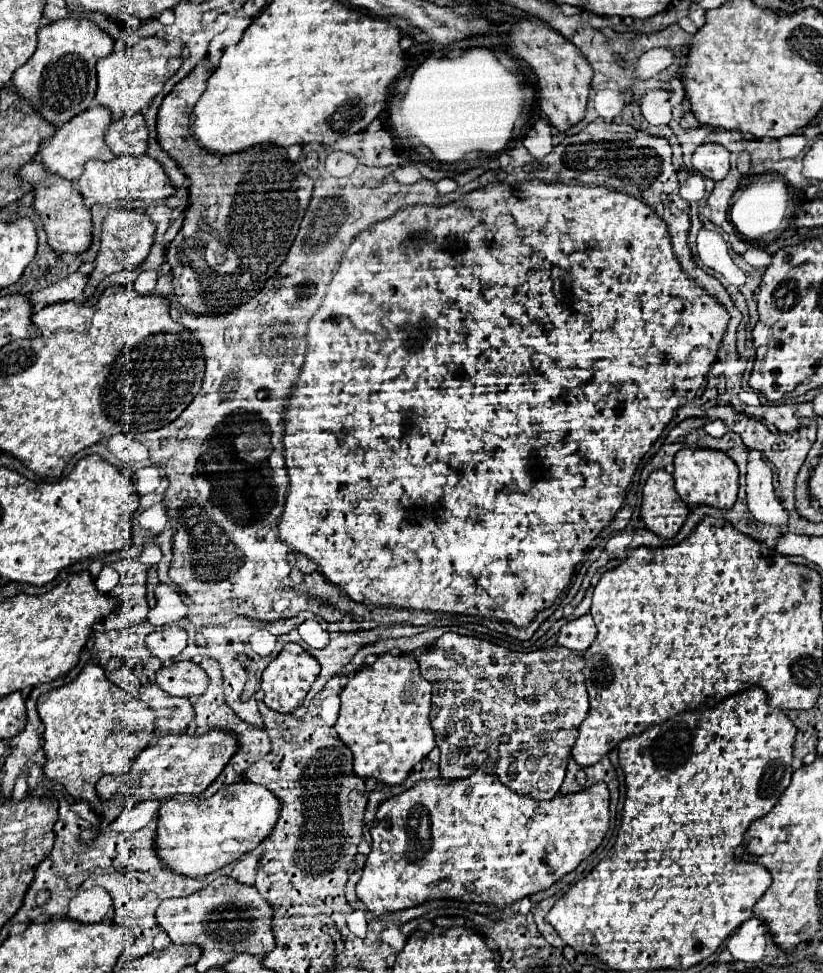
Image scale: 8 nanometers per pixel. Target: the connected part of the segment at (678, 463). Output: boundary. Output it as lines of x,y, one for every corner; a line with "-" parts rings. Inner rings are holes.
682,447
674,459
676,491
688,507
708,505
716,509
732,509
738,495
738,467
722,451

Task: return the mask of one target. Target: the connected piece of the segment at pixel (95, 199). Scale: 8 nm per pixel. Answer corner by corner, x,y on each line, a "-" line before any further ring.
120,155
112,161
88,161
86,171
78,179
78,187
82,197
92,205
92,203
112,203
112,201
160,201
170,195
174,195
174,185
164,173
164,167
160,161
152,159
150,155

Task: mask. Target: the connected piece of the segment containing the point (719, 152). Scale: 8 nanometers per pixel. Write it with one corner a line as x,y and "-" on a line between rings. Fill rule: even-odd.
706,143
706,145
700,145
694,151
692,165
700,175
704,175
704,177
708,177
712,181
720,181
720,179
724,179
728,175
730,153
722,145

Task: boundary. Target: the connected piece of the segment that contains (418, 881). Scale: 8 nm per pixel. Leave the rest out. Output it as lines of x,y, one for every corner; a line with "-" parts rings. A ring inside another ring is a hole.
482,771
472,773
468,779
460,781
446,781
446,779
432,779
432,781
420,781
412,789
400,793
398,797
392,797
384,801
376,813
376,821
370,829
372,835
372,851
366,857
366,867
362,871
362,879
358,881
356,893
362,903
372,911
374,917
380,917
384,913
392,911
402,911
410,909
416,905
422,905
430,899
454,899
454,901
464,901
464,903
488,903
498,909
504,909
506,905
512,905
514,901
520,901
528,895
534,895
538,891
544,891
552,887
556,881
560,881
566,873
572,873
592,851
598,849
602,839
608,833
608,821
610,821
610,811
608,811
608,787
604,783
592,785
586,791
574,793
574,795
556,795
552,801
536,801
530,797
522,797
514,793
512,789
504,787
498,777
486,775

